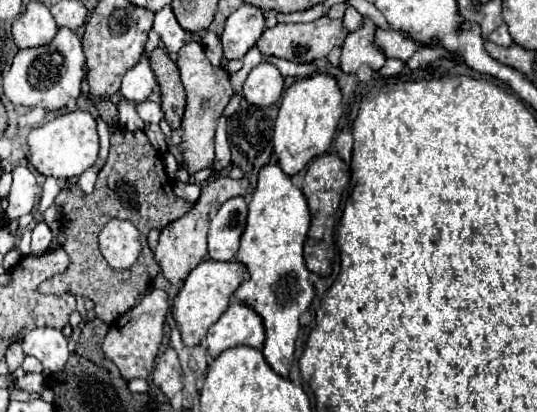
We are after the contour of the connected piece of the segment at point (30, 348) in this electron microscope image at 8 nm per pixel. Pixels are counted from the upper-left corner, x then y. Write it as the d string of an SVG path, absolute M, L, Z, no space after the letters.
M34 329L22 339L22 347L26 355L36 357L44 365L44 375L52 375L56 371L62 371L68 361L68 347L66 337L62 331L56 329Z

